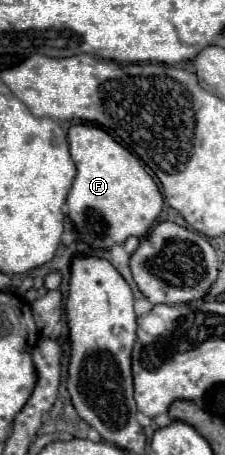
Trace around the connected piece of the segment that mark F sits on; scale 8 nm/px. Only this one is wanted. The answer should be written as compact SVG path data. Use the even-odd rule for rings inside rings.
M75 124L69 128L69 150L77 166L77 176L67 196L67 214L73 226L77 228L79 238L91 248L111 250L113 244L123 244L129 236L137 236L137 238L147 236L147 232L155 226L163 210L163 196L155 180L147 174L140 158L127 152L103 128L93 124Z

